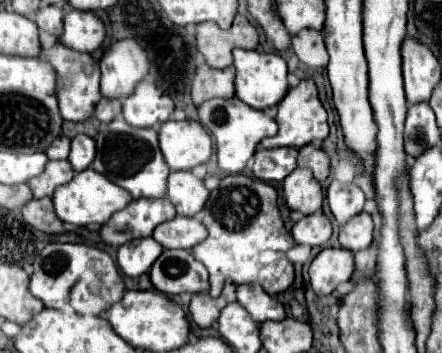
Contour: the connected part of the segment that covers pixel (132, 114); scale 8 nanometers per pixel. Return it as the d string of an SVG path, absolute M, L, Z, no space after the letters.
M138 83L134 93L122 101L122 119L132 127L158 127L170 119L172 99L154 83Z

